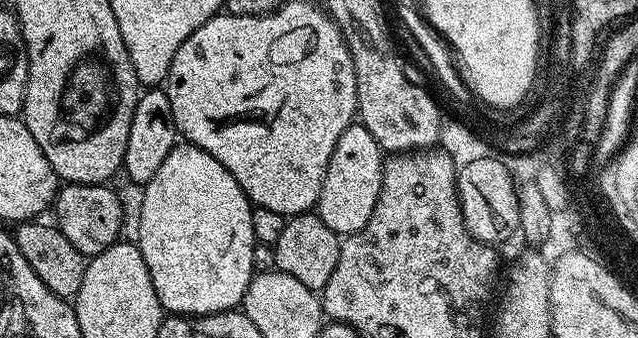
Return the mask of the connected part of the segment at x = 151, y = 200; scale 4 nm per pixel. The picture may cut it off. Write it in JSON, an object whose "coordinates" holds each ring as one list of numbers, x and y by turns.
{"coordinates":[[177,143,163,159,159,171,143,186,142,193,145,194,141,197,141,214,137,217,135,244,143,255,143,263,147,263,162,310,173,315,194,316,236,310,244,302,245,287,255,275,254,206,243,187,235,183,231,171,198,145]]}

